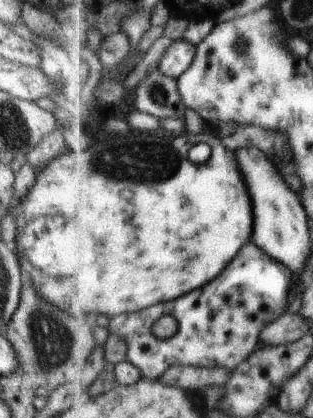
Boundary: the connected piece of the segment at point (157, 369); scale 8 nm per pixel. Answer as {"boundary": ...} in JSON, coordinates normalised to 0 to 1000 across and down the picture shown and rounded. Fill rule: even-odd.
{"boundary":[[[792,579],[735,627],[735,641],[655,687],[565,718],[355,758],[345,789],[409,816],[412,864],[454,885],[460,904],[505,907],[543,878],[569,873],[754,883],[824,835],[840,789],[917,746],[946,696],[939,653],[847,598],[831,598],[812,579]],[[527,751],[562,761],[565,794],[534,811],[498,809],[486,780]]]}

